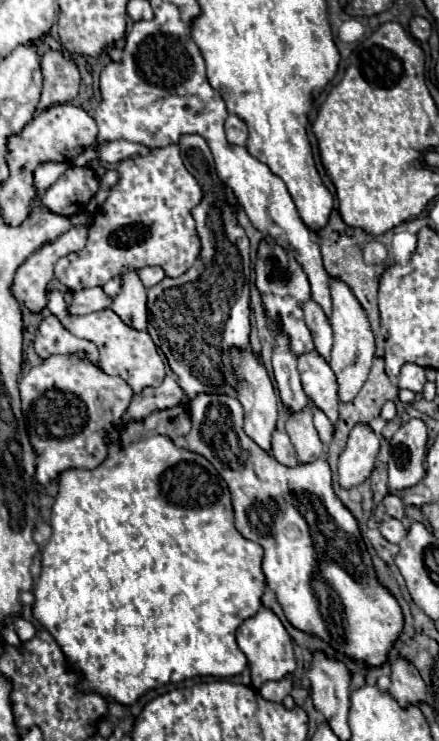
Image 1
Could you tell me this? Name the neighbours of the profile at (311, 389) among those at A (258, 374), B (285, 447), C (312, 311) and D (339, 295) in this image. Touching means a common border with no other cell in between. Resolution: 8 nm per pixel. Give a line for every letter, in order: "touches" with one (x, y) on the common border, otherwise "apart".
A: apart
B: apart
C: touches (322, 356)
D: touches (336, 381)

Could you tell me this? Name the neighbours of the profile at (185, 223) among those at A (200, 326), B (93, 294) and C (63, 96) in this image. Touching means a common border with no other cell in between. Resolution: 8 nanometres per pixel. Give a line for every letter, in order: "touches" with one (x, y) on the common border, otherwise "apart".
A: touches (190, 213)
B: touches (86, 288)
C: apart

